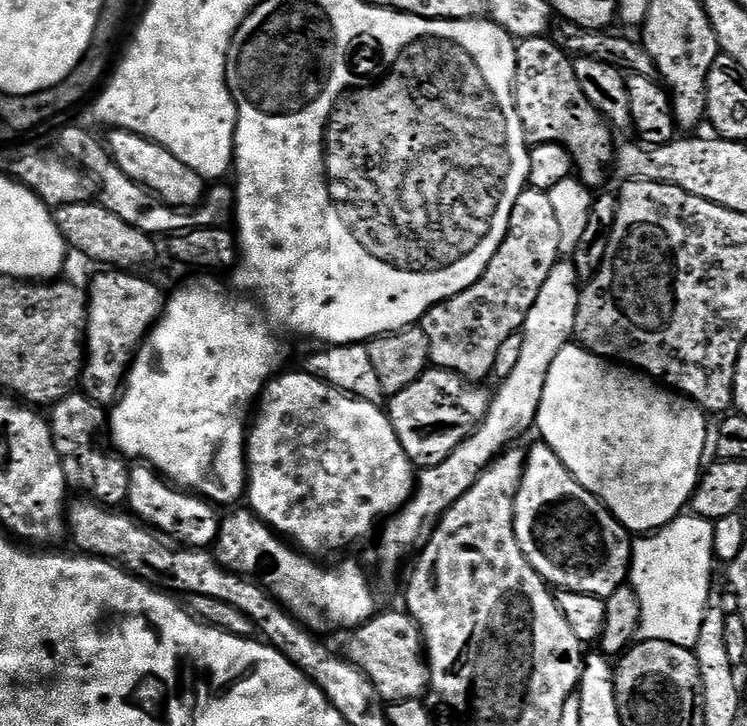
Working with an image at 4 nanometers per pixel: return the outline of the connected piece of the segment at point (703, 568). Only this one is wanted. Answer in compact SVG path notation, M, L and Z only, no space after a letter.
M681 514L651 534L644 534L632 546L632 570L630 586L640 599L642 636L646 640L674 642L674 646L695 649L698 630L702 630L704 615L708 609L708 597L713 595L712 564L714 565L714 523L701 516Z

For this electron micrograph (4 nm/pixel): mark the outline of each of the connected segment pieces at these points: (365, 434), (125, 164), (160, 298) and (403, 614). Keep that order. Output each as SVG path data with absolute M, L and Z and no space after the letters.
M306 371L287 372L268 381L246 432L247 507L264 525L287 538L301 552L316 556L312 558L324 558L320 556L340 552L366 539L372 531L377 531L381 521L395 516L412 496L417 473L381 405L346 394Z
M121 128L111 129L107 133L106 147L122 174L134 182L138 182L148 192L152 192L164 204L181 210L191 210L204 198L206 181L198 175L186 162L181 162L166 150L166 146L158 146L158 142L150 142L150 138L142 138L133 132L127 132Z
M100 270L100 273L92 280L92 285L87 285L86 295L88 297L88 331L86 333L86 355L84 357L84 374L82 377L82 391L85 396L89 396L92 401L101 406L111 406L116 403L125 383L129 368L132 367L133 359L140 350L145 338L147 338L152 327L160 319L160 313L164 311L166 303L165 293L160 293L160 288L156 284L151 284L148 280L143 280L140 274L133 274L128 270Z
M407 611L384 612L367 620L351 633L347 659L356 664L374 682L385 705L419 700L429 691L428 662L424 650L424 636L416 624L416 619Z

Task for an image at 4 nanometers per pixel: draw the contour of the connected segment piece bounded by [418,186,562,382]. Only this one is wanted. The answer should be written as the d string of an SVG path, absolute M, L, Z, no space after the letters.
M529 186L522 194L518 194L518 202L514 202L510 226L506 230L506 238L502 238L502 246L498 246L498 254L490 258L482 278L478 278L474 286L462 290L462 294L454 294L454 298L436 304L420 320L418 327L424 331L430 342L431 363L435 367L458 374L464 380L484 382L484 379L489 379L495 370L498 350L504 345L506 338L523 329L526 314L530 314L530 306L534 306L538 290L542 290L542 282L546 282L547 275L561 256L554 206L546 192Z

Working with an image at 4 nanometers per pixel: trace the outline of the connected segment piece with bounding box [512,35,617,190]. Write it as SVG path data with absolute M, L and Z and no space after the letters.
M547 35L519 41L516 46L516 84L512 89L518 118L522 118L529 145L561 144L570 154L578 179L588 188L603 189L608 176L610 180L617 150L617 145L612 144L614 129L598 110L594 110L590 98L582 94L570 57L558 50Z

